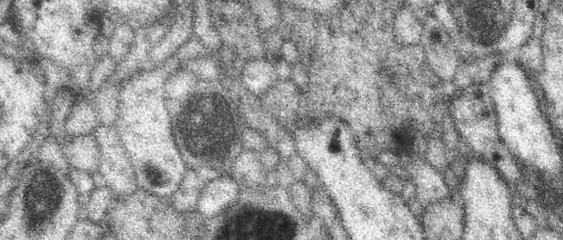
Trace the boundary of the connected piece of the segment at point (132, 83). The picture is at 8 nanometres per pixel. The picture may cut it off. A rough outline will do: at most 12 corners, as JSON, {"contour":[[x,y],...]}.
{"contour":[[173,65],[119,85],[115,129],[136,187],[171,197],[185,163],[163,85]]}

